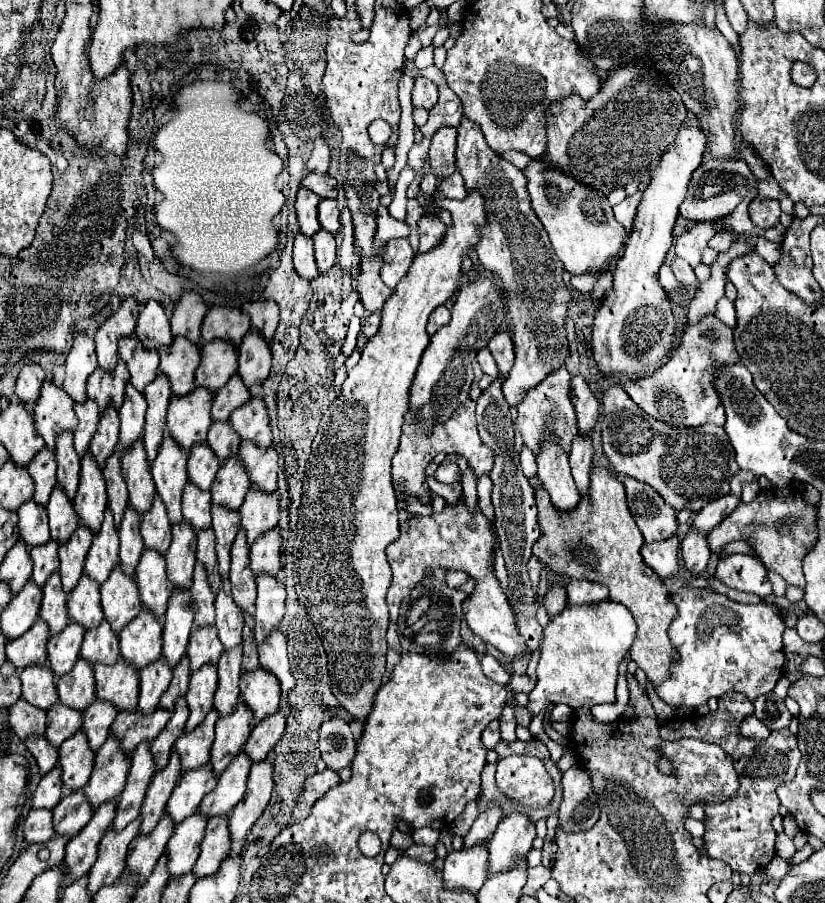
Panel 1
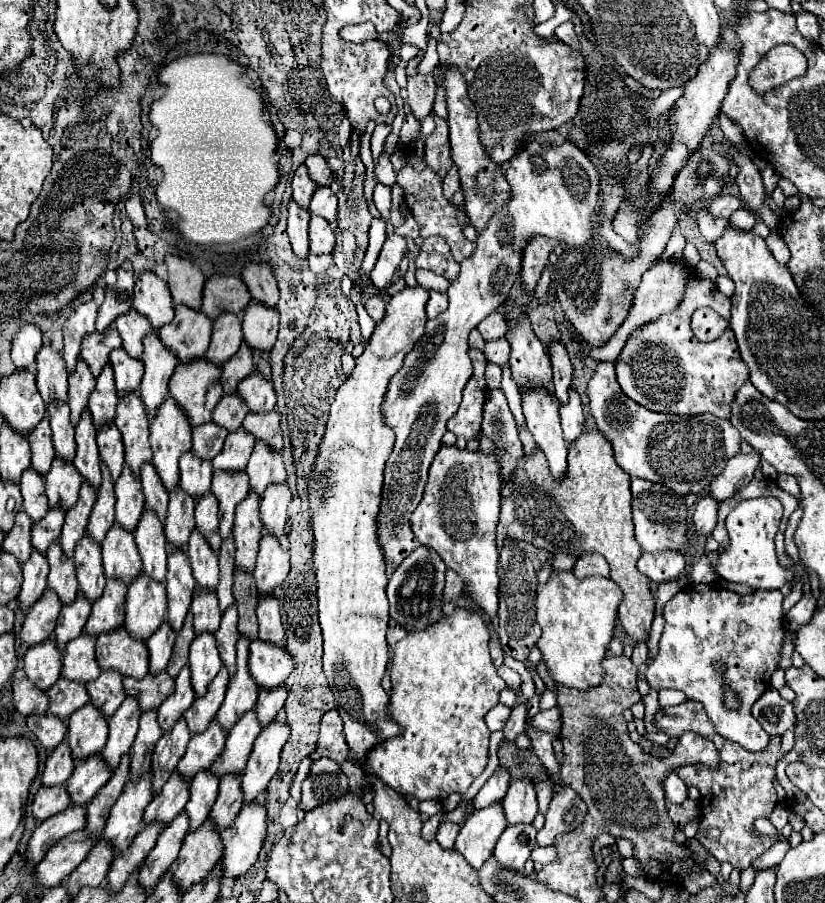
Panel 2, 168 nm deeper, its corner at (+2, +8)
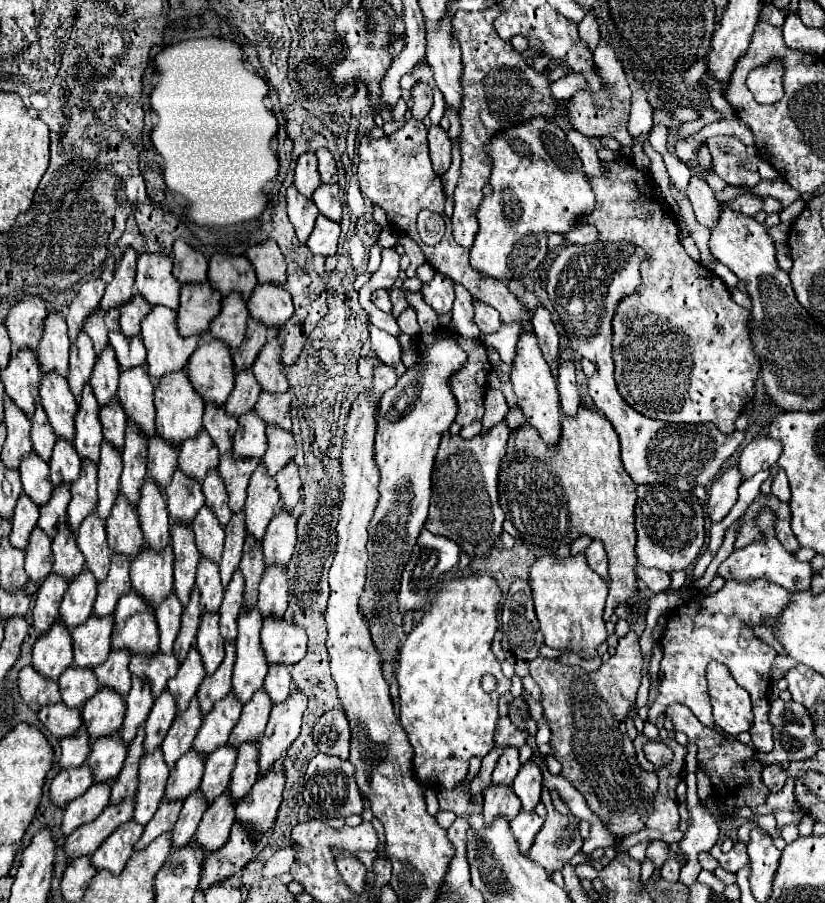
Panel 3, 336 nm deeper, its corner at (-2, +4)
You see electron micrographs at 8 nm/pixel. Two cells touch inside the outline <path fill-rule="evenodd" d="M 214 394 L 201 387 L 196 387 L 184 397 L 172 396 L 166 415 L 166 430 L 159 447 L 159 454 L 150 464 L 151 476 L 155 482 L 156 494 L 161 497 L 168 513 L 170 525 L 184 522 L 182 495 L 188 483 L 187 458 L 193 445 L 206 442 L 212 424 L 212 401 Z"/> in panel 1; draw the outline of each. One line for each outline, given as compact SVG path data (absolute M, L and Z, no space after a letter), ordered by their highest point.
M196 387L184 397L172 396L166 415L166 430L180 449L189 452L193 445L206 442L212 424L214 394Z
M165 433L159 454L150 464L156 494L163 500L172 526L184 522L182 495L188 483L187 458L188 452L180 449L176 441Z

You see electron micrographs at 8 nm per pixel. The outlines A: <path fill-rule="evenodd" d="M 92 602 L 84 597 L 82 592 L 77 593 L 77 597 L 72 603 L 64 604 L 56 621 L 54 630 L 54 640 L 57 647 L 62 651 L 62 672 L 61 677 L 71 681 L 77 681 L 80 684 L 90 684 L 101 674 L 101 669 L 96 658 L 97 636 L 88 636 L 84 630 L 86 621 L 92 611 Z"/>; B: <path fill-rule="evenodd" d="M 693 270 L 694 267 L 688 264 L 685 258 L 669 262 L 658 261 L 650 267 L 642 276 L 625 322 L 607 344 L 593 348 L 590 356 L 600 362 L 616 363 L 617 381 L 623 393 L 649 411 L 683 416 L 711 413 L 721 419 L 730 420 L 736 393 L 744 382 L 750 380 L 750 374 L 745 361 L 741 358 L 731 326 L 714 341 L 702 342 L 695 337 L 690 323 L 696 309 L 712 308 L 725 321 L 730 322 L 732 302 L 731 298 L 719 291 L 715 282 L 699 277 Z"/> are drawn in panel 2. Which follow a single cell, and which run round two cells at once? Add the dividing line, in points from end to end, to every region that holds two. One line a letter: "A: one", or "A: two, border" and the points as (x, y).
A: two, border (83, 629), (77, 636), (66, 643), (63, 652)
B: two, border (692, 270), (685, 277), (685, 288), (678, 305), (640, 324), (626, 338), (616, 362)

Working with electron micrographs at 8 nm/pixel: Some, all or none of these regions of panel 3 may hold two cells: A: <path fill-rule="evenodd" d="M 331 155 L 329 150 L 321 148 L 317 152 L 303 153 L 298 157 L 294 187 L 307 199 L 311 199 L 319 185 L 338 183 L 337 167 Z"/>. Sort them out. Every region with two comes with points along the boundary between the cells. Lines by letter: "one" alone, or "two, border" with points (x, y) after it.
A: two, border (315, 152), (317, 170), (322, 183)

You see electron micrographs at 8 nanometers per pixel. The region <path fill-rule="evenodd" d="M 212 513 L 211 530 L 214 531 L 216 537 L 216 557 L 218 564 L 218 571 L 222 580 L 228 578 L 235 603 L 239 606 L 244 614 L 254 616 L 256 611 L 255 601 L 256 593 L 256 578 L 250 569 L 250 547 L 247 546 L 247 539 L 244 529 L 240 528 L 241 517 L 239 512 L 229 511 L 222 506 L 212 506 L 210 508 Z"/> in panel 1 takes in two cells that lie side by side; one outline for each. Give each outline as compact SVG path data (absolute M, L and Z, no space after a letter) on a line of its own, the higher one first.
M212 506L211 530L216 537L216 557L218 571L222 580L229 578L230 574L230 551L235 537L240 531L241 517L239 512L229 511L222 506Z
M240 528L235 542L230 551L230 586L235 603L244 614L254 616L256 611L255 601L256 578L250 569L250 547L247 546L247 539L244 529Z

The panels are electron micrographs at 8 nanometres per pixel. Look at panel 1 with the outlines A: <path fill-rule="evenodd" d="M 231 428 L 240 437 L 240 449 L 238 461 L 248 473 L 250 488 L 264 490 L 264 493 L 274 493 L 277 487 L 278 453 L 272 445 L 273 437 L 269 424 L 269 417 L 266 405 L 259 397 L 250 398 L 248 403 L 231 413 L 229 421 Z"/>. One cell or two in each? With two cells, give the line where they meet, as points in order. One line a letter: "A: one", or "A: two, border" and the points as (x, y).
A: two, border (241, 441), (251, 440), (261, 448), (272, 445)

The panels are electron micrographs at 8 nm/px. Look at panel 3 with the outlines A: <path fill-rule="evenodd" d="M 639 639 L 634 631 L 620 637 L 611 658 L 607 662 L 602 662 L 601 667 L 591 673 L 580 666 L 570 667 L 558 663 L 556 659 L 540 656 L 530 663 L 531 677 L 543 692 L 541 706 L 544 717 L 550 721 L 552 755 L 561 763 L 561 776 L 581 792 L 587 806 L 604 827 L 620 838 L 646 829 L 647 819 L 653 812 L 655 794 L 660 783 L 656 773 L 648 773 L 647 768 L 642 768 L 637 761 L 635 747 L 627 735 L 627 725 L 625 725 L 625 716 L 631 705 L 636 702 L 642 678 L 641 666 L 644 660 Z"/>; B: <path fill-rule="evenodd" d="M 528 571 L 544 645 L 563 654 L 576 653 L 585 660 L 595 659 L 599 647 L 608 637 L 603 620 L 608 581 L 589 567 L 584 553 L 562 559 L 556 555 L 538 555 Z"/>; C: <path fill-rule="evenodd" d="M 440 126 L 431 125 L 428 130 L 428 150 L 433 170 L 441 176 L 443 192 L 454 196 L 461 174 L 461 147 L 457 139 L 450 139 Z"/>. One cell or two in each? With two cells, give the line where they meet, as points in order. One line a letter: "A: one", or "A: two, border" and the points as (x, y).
A: one
B: one
C: two, border (452, 139), (450, 141), (450, 164), (441, 176)

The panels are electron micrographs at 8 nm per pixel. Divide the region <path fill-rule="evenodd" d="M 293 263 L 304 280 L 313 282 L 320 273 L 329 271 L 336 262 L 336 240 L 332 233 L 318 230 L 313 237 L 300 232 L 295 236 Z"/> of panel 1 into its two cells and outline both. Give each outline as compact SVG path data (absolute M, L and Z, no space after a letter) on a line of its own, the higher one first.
M318 230L312 237L314 242L314 256L320 273L329 271L336 262L336 240L332 233Z
M299 232L294 241L292 251L294 269L304 280L313 282L320 274L314 256L313 239Z

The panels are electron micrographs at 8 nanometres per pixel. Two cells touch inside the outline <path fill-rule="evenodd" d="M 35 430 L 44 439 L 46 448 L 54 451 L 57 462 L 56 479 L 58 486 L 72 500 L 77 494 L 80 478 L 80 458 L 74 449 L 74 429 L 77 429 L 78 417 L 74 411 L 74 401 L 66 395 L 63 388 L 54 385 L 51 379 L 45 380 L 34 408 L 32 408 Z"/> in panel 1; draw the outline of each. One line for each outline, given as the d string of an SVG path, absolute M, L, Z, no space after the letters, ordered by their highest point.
M45 380L34 408L32 408L35 430L44 439L46 448L56 449L56 439L64 431L74 434L78 417L74 411L74 401L63 388Z
M64 431L56 439L54 450L57 462L56 479L58 486L72 500L77 494L80 478L80 458L74 449L74 434Z

